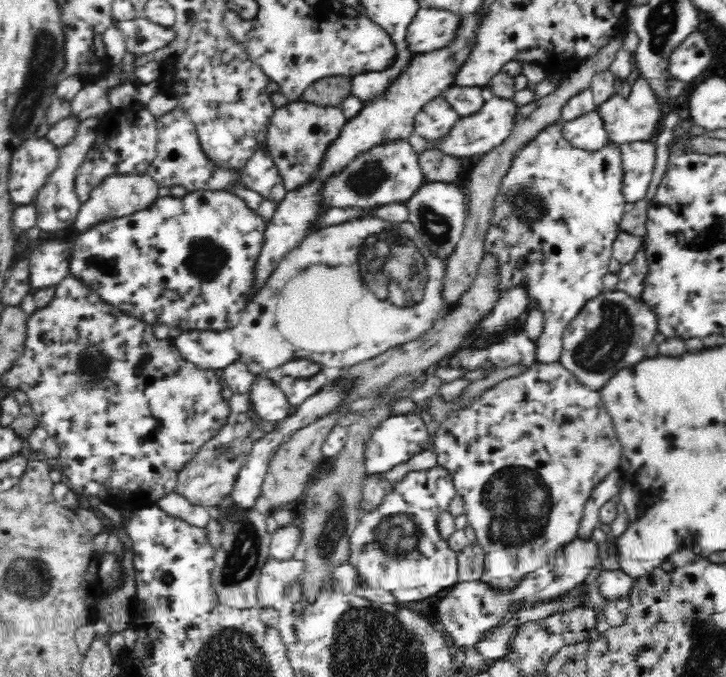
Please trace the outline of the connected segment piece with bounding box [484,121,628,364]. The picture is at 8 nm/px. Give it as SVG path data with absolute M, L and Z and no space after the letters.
M556 121L515 154L502 180L498 191L500 202L495 202L496 210L484 239L484 250L495 254L498 259L502 289L528 285L530 304L527 312L534 307L543 312L543 330L535 342L538 363L550 364L561 359L566 327L579 315L588 300L604 292L602 278L610 272L608 264L613 256L613 242L619 234L618 225L628 206L622 192L624 175L619 146L610 144L598 151L575 148L564 139L562 125Z

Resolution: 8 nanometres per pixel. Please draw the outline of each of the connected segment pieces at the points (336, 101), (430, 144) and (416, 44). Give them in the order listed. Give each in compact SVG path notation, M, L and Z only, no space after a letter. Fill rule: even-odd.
M344 76L316 80L302 92L300 100L317 105L340 107L340 102L351 95L351 82L352 80Z
M492 97L474 113L468 116L462 116L454 122L454 126L450 128L450 133L438 141L425 140L417 135L411 135L408 138L409 144L415 153L420 156L424 151L438 150L445 155L458 157L461 160L465 158L476 159L478 156L485 155L501 146L506 138L511 134L517 122L515 116L518 107L513 99L504 99L500 97Z
M420 8L407 29L410 54L424 54L445 48L455 40L462 16L446 10Z

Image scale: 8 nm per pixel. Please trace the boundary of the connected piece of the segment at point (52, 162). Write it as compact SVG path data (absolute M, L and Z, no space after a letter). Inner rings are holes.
M44 138L24 140L10 162L10 196L14 204L34 203L48 177L58 166L59 150Z

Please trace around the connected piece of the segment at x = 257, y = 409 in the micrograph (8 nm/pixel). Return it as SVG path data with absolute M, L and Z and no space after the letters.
M256 376L251 388L252 414L257 418L278 422L291 415L295 407L288 402L282 389L270 379Z

